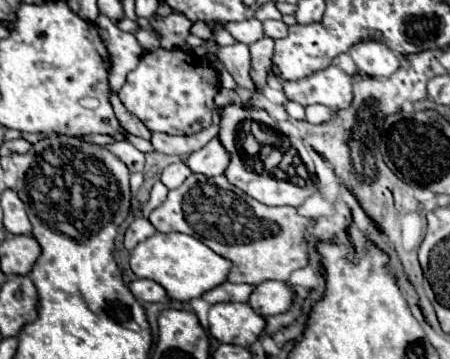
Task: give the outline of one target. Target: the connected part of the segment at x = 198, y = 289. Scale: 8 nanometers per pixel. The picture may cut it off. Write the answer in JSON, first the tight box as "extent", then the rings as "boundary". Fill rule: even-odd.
{"extent":[130,233,232,301],"boundary":[[[156,233],[150,239],[136,245],[130,257],[130,267],[136,273],[136,277],[160,283],[172,299],[190,301],[194,297],[202,297],[206,291],[224,283],[232,263],[190,235]]]}

